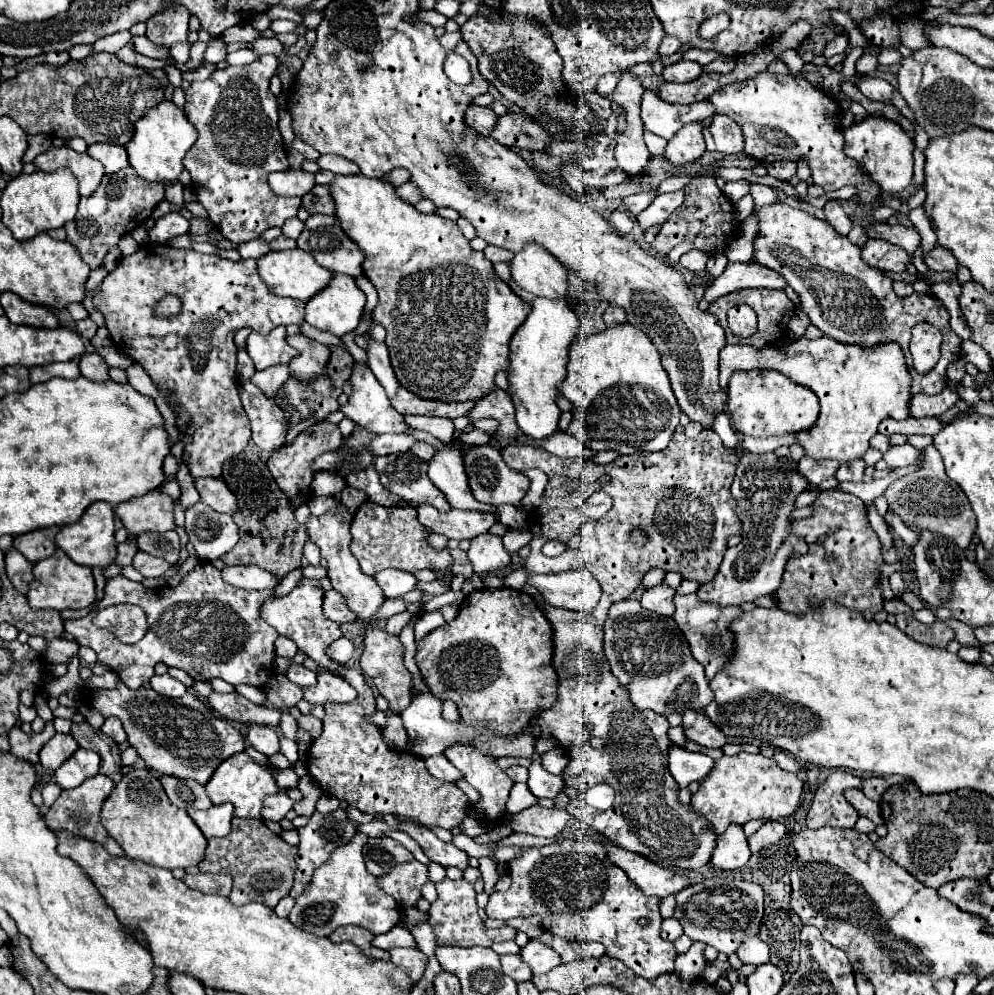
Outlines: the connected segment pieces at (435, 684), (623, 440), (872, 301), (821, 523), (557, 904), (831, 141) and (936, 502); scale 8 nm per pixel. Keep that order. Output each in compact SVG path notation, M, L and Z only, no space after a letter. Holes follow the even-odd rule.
M481 588L469 594L459 606L455 620L435 628L423 640L417 642L417 664L425 678L425 684L439 700L453 700L459 708L461 720L471 726L485 726L499 736L519 734L531 724L541 710L547 710L557 694L557 674L551 666L553 642L551 624L543 612L535 606L535 600L513 588Z
M627 324L573 342L569 348L567 376L559 392L575 406L573 414L577 422L573 420L565 432L595 452L615 450L621 456L659 452L667 448L679 424L681 410L655 344L639 328Z
M777 202L767 206L753 206L753 214L759 220L759 232L753 240L753 260L783 274L787 284L799 294L801 310L809 316L813 326L843 344L871 346L895 340L903 348L907 368L913 378L913 392L939 394L939 390L947 386L945 370L953 360L959 358L961 338L951 330L949 314L937 298L925 294L899 298L893 292L893 280L877 268L867 266L861 260L859 248L851 244L847 236L841 236L829 222L817 220L803 210ZM919 322L927 322L943 334L941 360L925 376L915 372L909 352L911 328Z
M823 490L819 494L819 498L813 502L815 514L813 518L807 520L795 520L791 532L799 534L801 538L807 540L809 544L809 552L805 556L793 558L787 564L787 570L783 574L781 586L775 592L777 604L781 610L787 612L795 612L795 614L803 614L805 610L821 604L823 600L831 600L835 604L841 604L845 608L851 610L859 610L863 614L863 618L873 620L875 612L883 610L883 594L881 594L881 564L883 564L883 554L881 554L881 540L877 536L877 532L871 528L869 520L867 520L867 512L865 512L865 504L863 500L859 500L853 494L847 494L843 490Z
M565 838L543 848L523 848L507 866L513 880L507 892L495 892L487 902L487 916L497 920L541 916L547 932L565 940L601 942L611 958L621 960L641 978L657 978L673 972L675 946L659 938L659 904L661 898L645 896L629 876L607 858L607 850L595 840ZM539 902L549 902L539 910ZM639 918L647 918L647 926L639 926Z
M759 72L743 82L735 82L725 86L723 90L717 90L711 94L709 102L715 106L715 114L725 114L731 120L735 120L745 136L745 154L753 156L761 164L777 162L777 160L807 160L811 166L811 176L817 186L821 186L825 192L837 190L837 186L855 186L859 190L857 198L861 202L861 208L873 208L875 200L879 198L881 190L863 174L857 166L855 160L847 158L843 152L843 132L839 126L839 108L837 102L827 98L821 90L813 88L807 80L803 78L793 78L793 76L783 76L783 74L769 74L769 72Z
M931 446L925 450L925 464L919 472L911 472L905 478L897 480L885 490L885 498L889 500L889 508L895 510L895 514L901 516L901 520L919 534L919 530L931 530L937 534L943 534L945 538L951 538L959 548L967 548L971 544L971 538L975 536L975 516L971 510L971 504L965 500L963 490L951 478L947 478L941 462L941 454Z

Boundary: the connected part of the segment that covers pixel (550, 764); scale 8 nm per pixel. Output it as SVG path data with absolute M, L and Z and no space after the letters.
M559 747L544 753L541 760L543 760L545 770L549 770L551 774L561 774L569 763L569 755L567 751L565 752L563 748Z

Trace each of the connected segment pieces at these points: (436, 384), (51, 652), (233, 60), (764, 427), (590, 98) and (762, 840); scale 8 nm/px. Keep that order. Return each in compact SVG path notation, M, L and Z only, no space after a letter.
M359 174L359 176L335 176L335 180L329 186L331 186L331 196L335 200L335 216L339 220L339 226L365 254L365 262L363 262L365 276L371 280L371 284L377 288L377 294L379 294L379 302L373 310L373 322L381 324L387 330L385 344L389 346L391 366L395 370L399 384L419 398L437 400L437 402L465 402L469 398L483 398L493 388L495 374L499 370L507 370L507 366L509 366L509 340L515 334L515 330L521 326L521 322L525 322L525 318L529 316L531 304L523 302L517 294L511 292L511 288L503 280L497 278L497 274L493 274L495 272L493 264L483 256L483 252L471 250L469 240L459 232L455 222L445 220L435 214L417 212L411 204L407 204L395 196L395 188L391 184Z
M55 638L49 642L49 648L45 652L45 656L49 658L49 662L53 664L69 664L69 660L79 652L79 644L75 640L63 640L63 638Z
M241 49L227 55L226 62L229 65L245 66L259 58L259 55L249 49Z
M763 368L749 372L733 372L727 384L727 410L733 418L735 430L745 436L785 436L807 430L819 416L819 400L785 374Z
M591 92L591 94L587 94L585 98L587 98L589 108L591 108L595 114L599 114L599 116L605 118L605 120L611 116L611 102L607 102L607 98L599 96L597 92Z
M767 822L763 824L755 834L749 836L749 848L753 854L759 854L763 848L769 848L777 844L785 836L785 824L783 822Z

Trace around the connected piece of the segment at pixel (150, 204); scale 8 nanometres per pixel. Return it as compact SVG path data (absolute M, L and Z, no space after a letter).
M131 166L115 174L105 174L99 188L89 198L81 198L75 220L65 224L67 240L77 246L83 262L87 262L91 268L99 268L105 254L117 246L123 234L129 234L137 226L145 224L145 220L151 216L153 208L163 200L163 196L165 188L159 182L147 182L139 178L135 170L131 170Z

